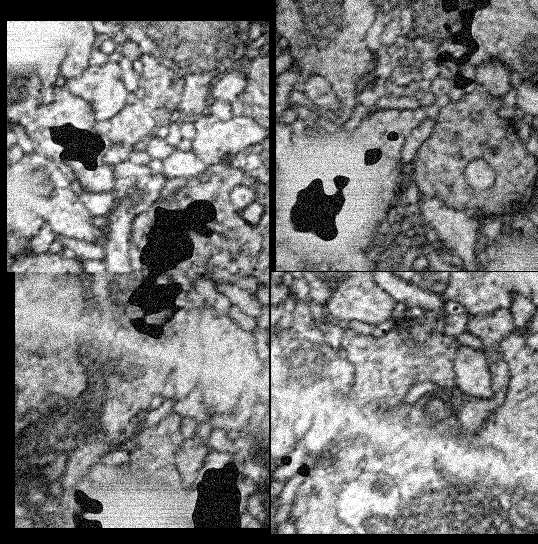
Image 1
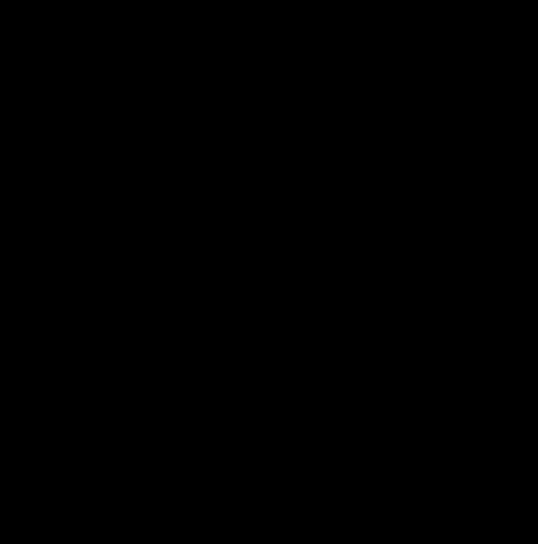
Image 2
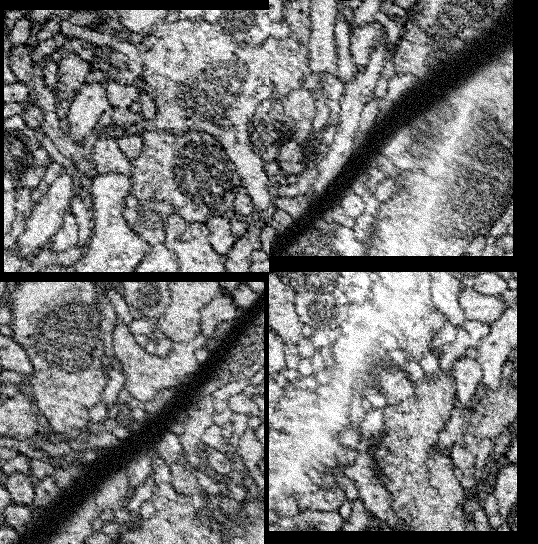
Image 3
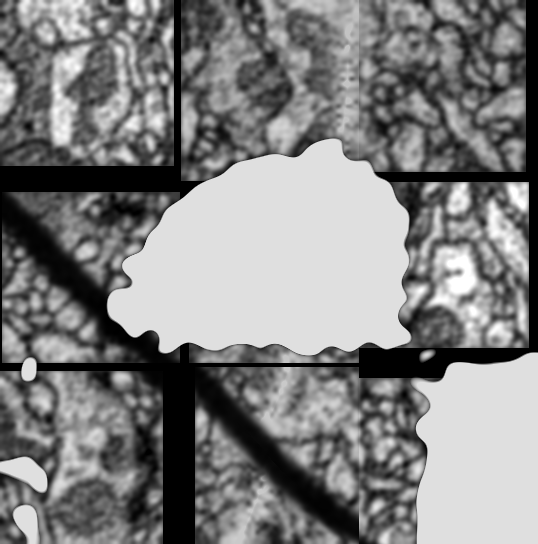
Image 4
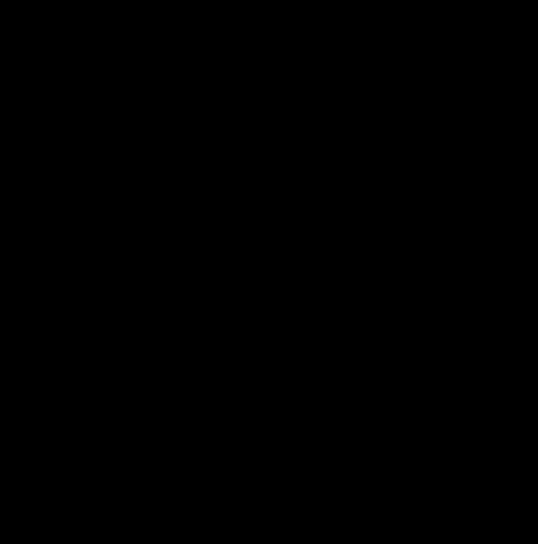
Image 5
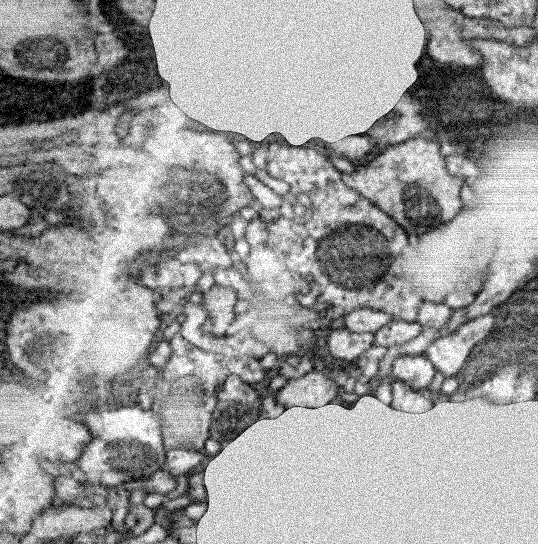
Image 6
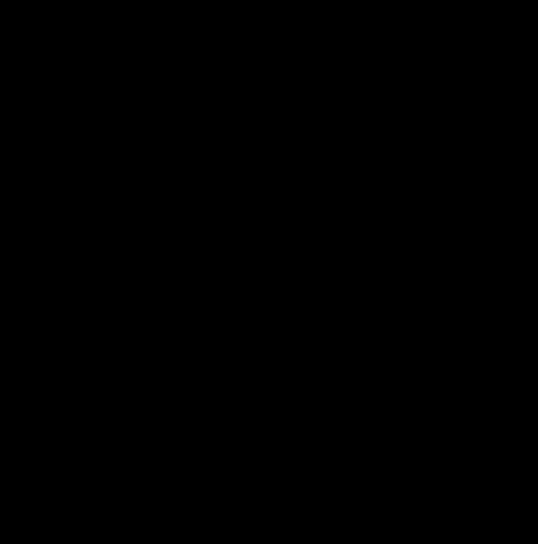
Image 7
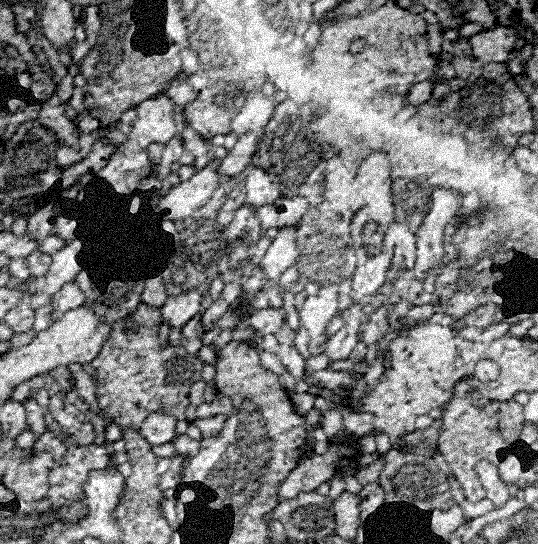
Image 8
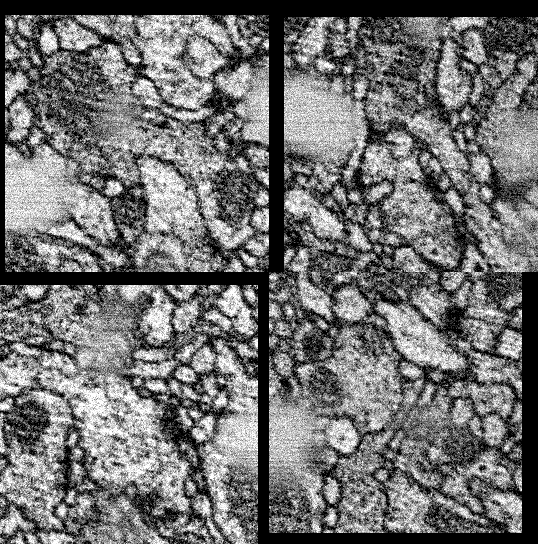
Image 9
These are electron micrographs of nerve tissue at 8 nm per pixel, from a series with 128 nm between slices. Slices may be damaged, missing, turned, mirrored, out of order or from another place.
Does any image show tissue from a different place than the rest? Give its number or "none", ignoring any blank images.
6

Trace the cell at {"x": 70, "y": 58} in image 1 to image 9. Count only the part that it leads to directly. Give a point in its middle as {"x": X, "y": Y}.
{"x": 172, "y": 206}

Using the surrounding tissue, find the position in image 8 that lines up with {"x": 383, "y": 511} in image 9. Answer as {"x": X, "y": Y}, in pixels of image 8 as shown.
{"x": 119, "y": 504}

